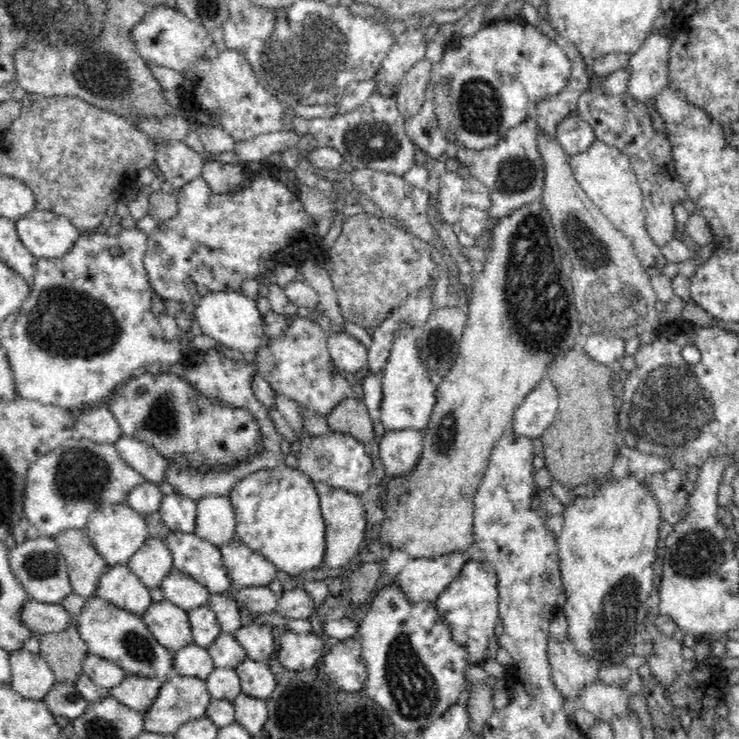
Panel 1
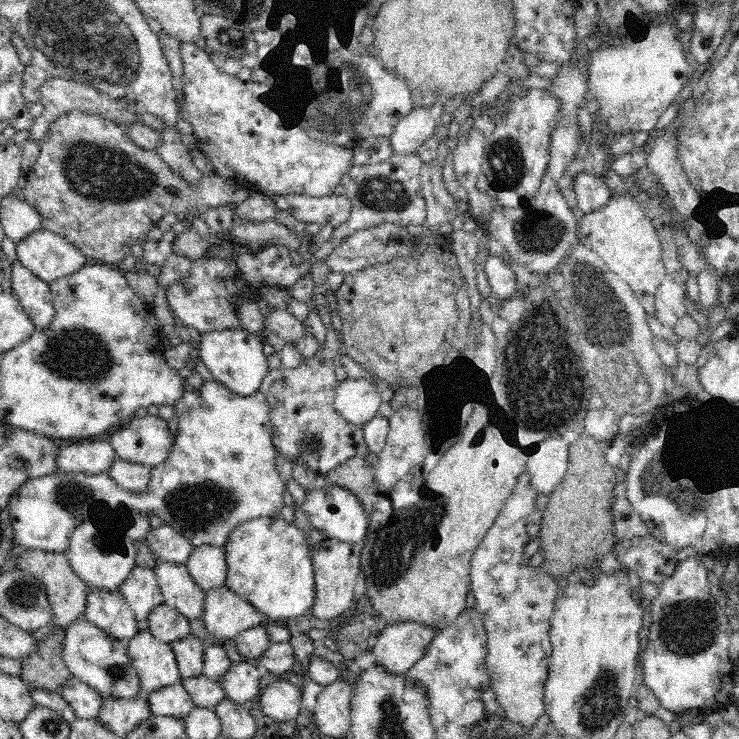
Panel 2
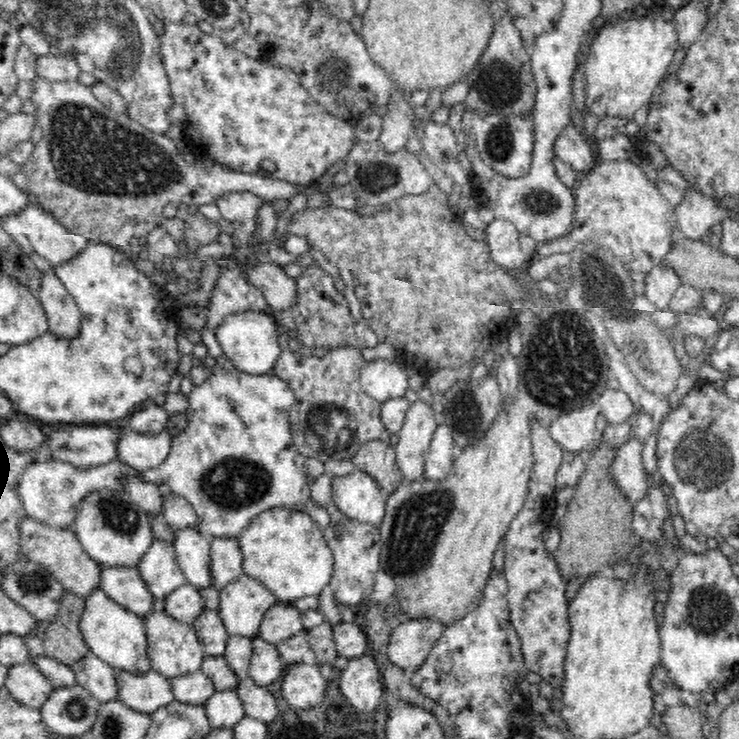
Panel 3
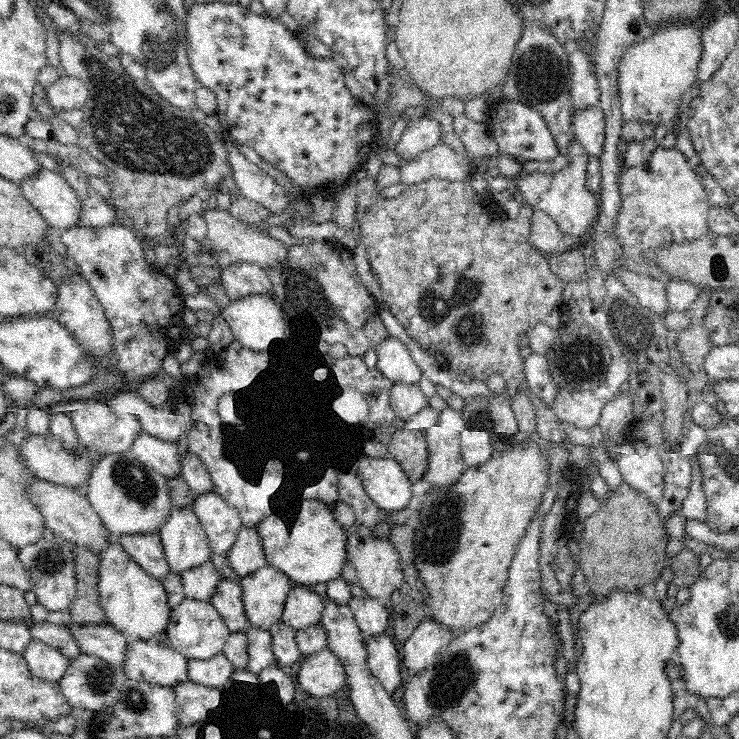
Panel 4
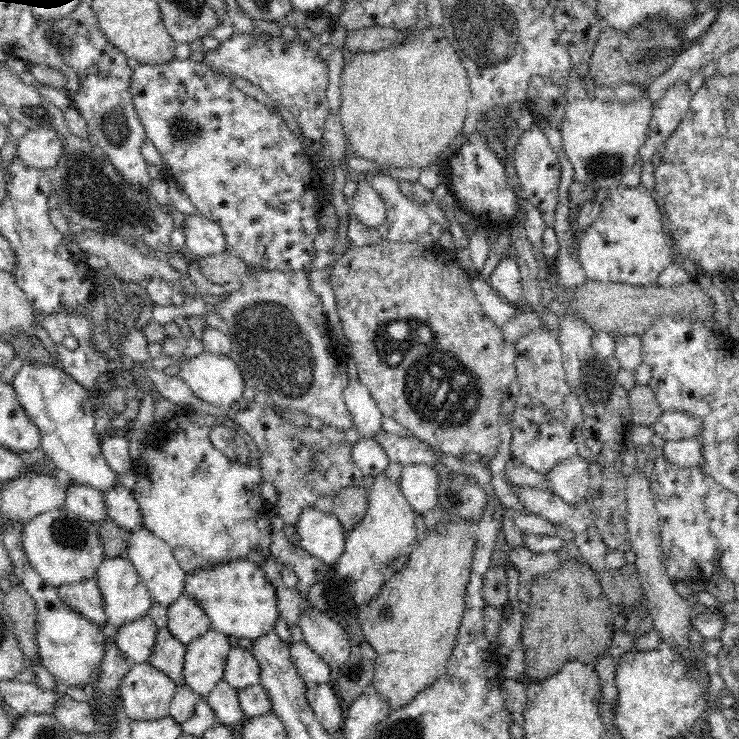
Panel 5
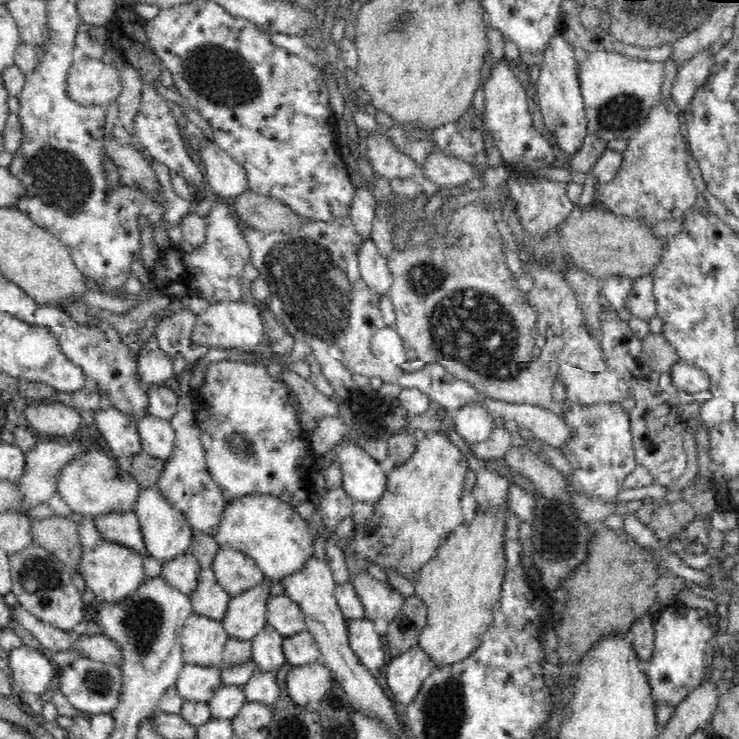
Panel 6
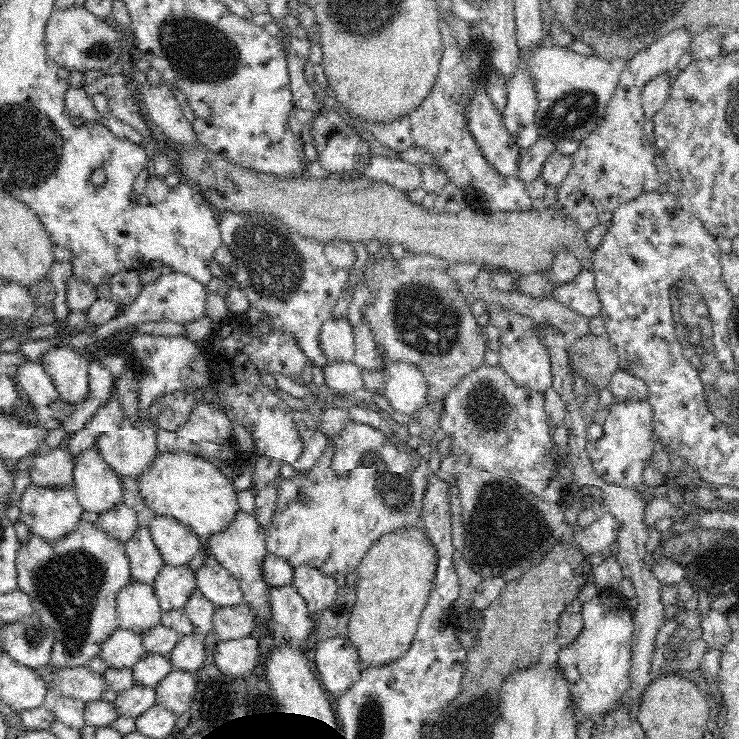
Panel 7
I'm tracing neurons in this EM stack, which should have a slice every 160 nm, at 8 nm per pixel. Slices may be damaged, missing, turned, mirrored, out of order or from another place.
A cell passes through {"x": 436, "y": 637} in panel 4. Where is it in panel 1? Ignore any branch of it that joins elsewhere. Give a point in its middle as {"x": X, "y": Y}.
{"x": 423, "y": 580}

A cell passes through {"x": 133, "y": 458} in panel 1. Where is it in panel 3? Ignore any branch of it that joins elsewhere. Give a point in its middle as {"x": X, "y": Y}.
{"x": 140, "y": 452}

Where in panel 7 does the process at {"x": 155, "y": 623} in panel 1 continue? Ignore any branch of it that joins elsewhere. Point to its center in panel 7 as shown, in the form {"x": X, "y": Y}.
{"x": 139, "y": 610}

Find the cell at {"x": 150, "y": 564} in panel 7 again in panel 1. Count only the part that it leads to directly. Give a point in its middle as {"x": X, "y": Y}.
{"x": 204, "y": 625}

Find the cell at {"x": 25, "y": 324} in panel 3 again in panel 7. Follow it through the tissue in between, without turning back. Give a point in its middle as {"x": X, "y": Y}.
{"x": 20, "y": 137}

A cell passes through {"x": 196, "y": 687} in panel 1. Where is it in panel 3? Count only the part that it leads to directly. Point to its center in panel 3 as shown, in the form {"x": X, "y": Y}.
{"x": 175, "y": 726}

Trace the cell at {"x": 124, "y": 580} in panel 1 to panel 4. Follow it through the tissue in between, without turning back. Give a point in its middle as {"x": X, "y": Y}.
{"x": 147, "y": 549}

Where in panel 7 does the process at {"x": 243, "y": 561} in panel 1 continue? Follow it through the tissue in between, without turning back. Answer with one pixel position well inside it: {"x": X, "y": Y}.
{"x": 173, "y": 585}

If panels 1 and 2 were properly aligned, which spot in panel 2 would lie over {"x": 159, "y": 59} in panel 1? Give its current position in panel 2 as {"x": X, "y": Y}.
{"x": 192, "y": 96}

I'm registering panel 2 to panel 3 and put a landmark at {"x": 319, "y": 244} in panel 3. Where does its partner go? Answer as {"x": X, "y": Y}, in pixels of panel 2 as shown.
{"x": 314, "y": 265}

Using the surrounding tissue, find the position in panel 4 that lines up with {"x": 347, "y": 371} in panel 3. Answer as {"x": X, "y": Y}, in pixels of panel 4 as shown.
{"x": 364, "y": 355}

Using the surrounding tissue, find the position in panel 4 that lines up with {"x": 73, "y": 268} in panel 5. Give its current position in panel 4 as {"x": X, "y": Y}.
{"x": 108, "y": 205}

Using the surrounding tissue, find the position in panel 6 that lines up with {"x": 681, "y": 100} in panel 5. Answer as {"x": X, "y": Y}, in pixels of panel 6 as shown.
{"x": 714, "y": 41}

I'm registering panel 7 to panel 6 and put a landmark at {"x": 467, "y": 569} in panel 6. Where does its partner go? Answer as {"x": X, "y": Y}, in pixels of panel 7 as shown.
{"x": 411, "y": 550}

